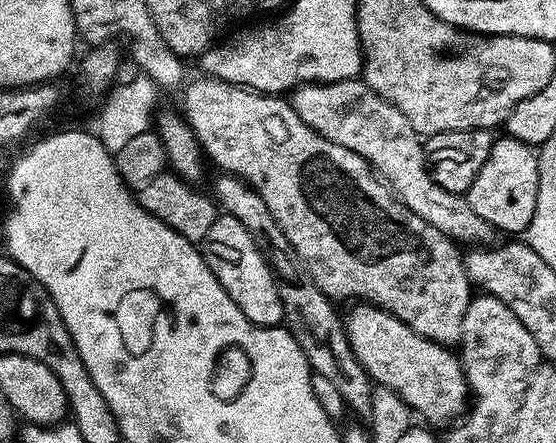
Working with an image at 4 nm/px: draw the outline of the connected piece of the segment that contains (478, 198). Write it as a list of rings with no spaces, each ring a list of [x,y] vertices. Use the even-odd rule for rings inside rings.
[[[498,137],[488,153],[488,161],[484,161],[484,169],[476,173],[476,181],[472,181],[464,198],[472,213],[476,213],[476,217],[484,217],[491,228],[522,233],[532,221],[532,213],[536,209],[537,184],[538,157],[535,148],[518,139]]]

